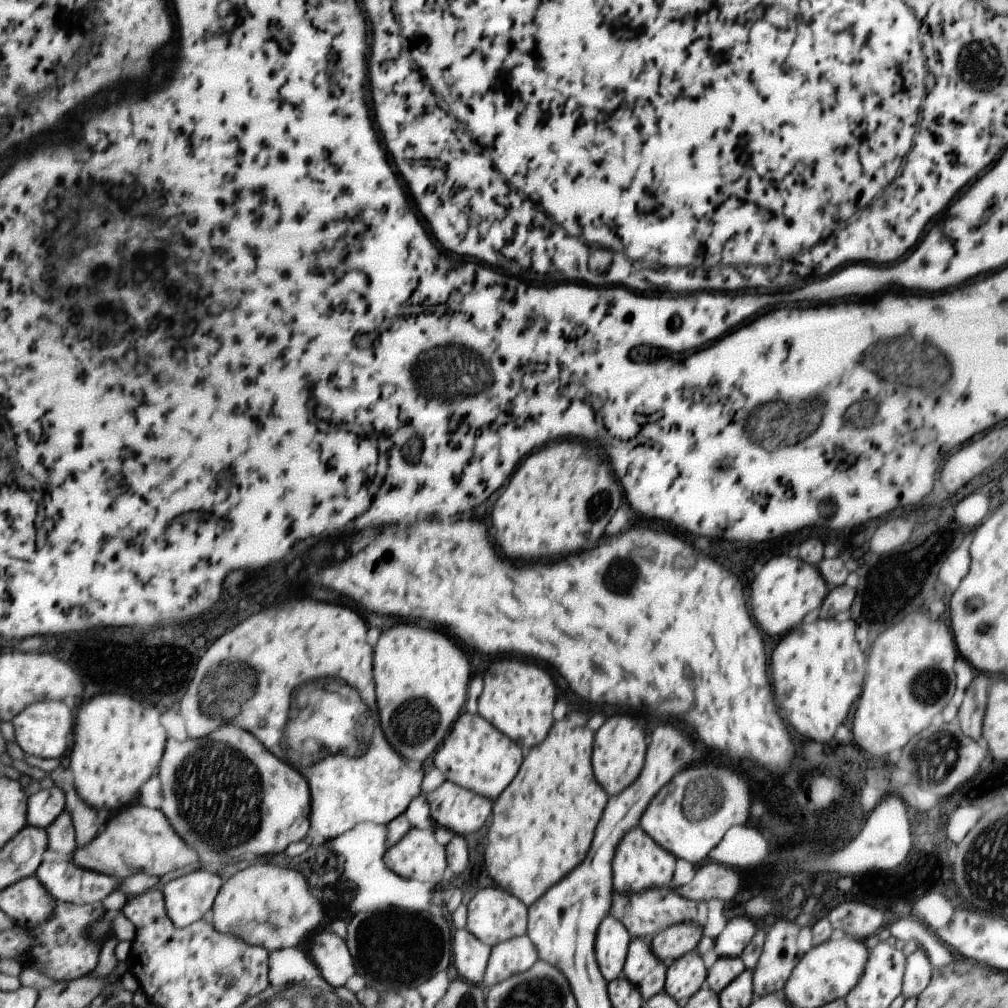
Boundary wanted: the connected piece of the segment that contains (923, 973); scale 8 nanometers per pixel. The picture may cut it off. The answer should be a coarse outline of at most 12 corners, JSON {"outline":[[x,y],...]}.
{"outline":[[920,947],[905,959],[901,992],[911,998],[923,992],[931,976]]}

